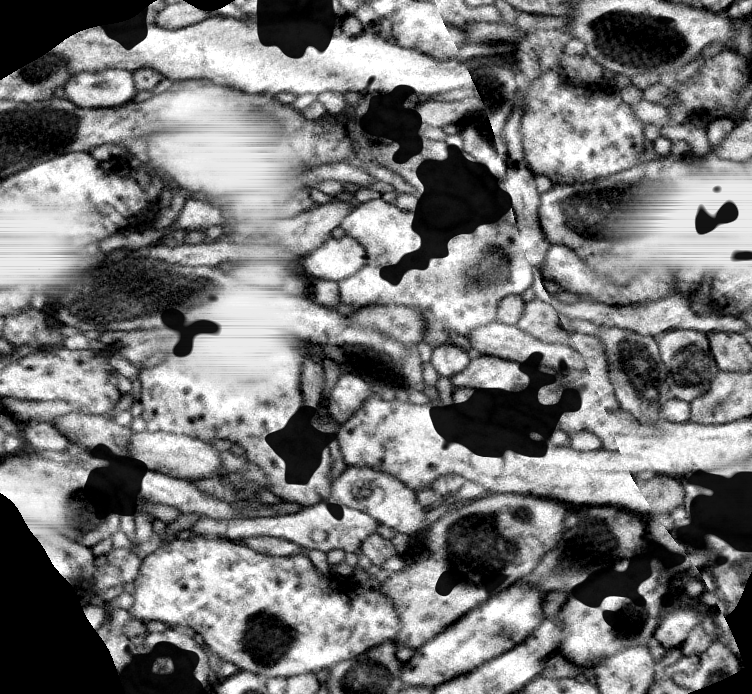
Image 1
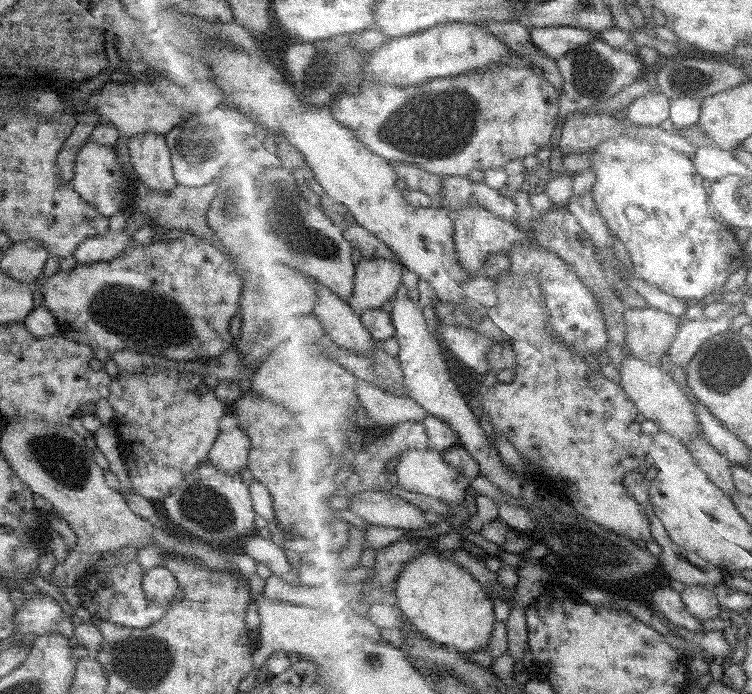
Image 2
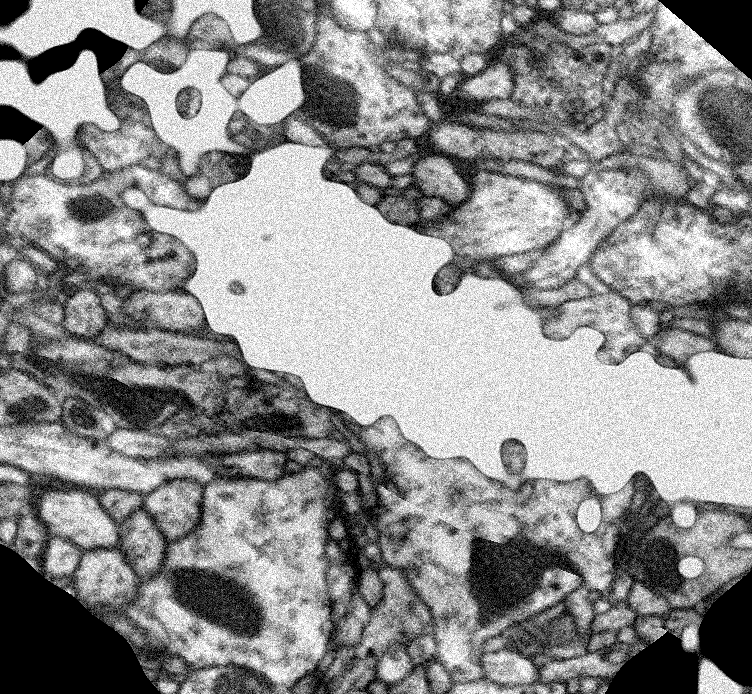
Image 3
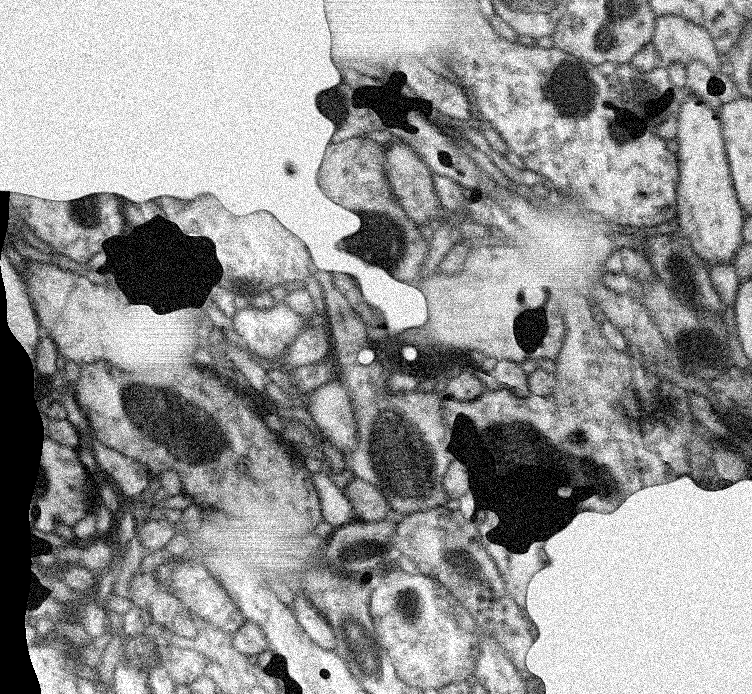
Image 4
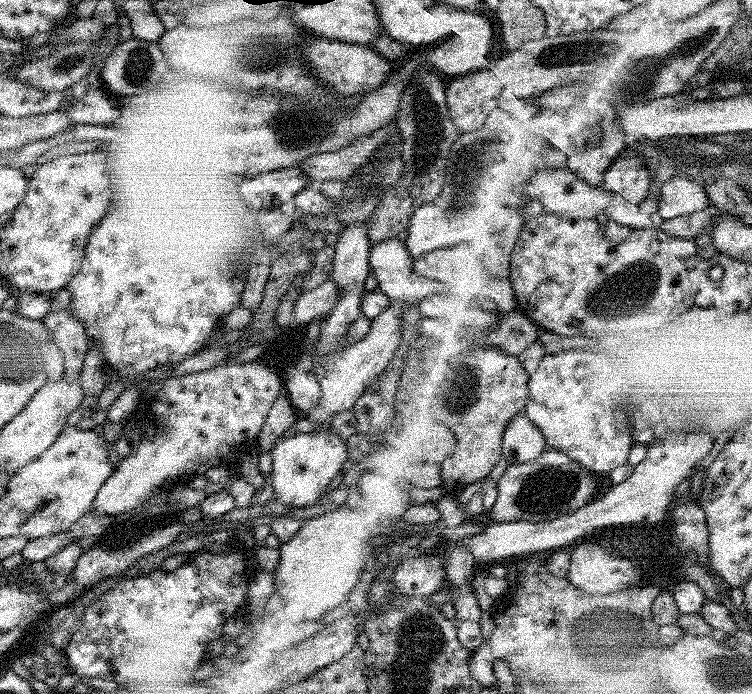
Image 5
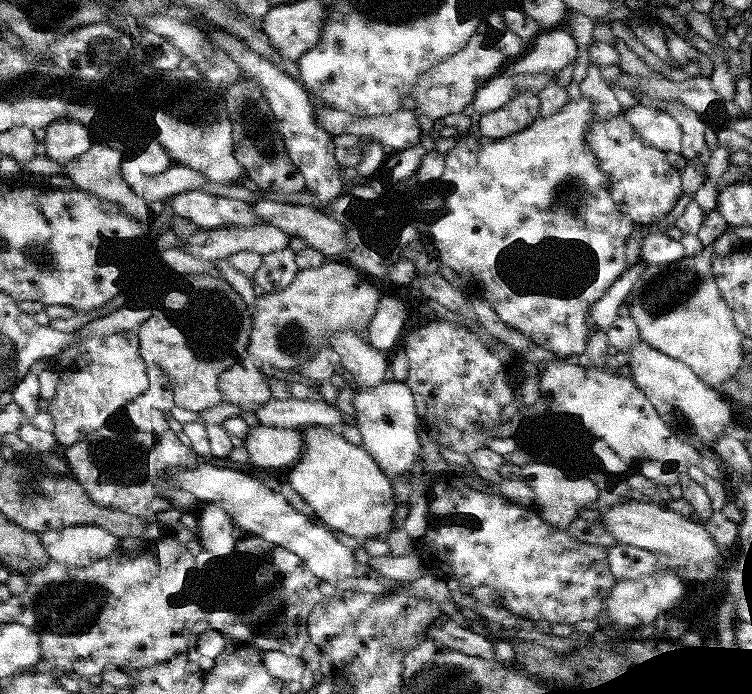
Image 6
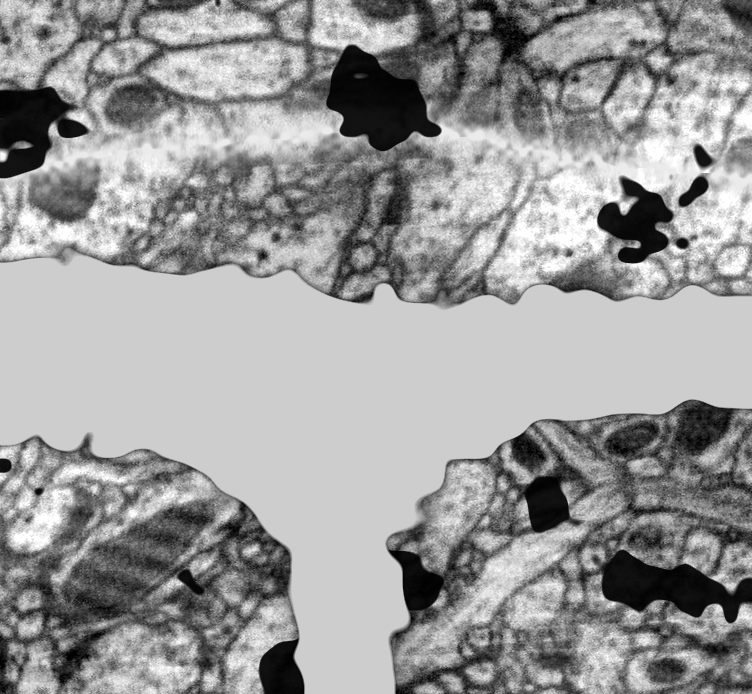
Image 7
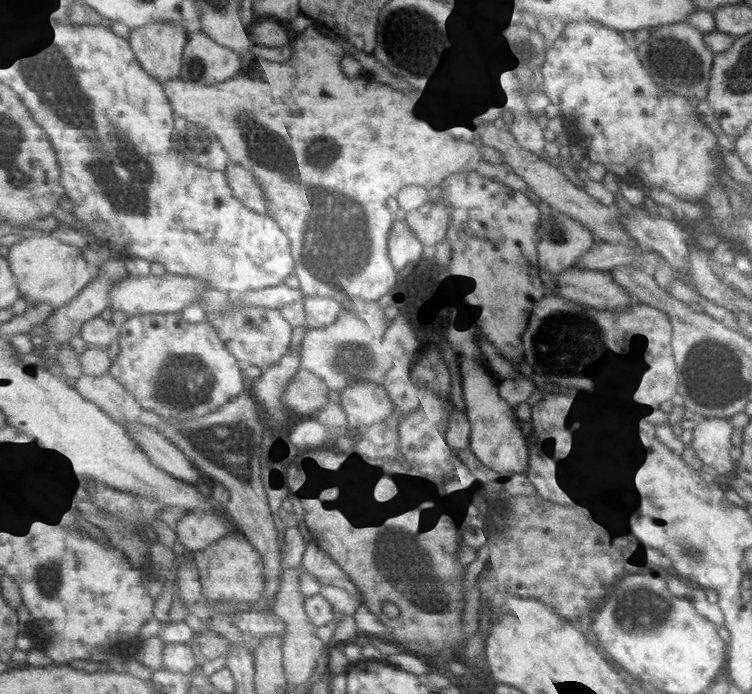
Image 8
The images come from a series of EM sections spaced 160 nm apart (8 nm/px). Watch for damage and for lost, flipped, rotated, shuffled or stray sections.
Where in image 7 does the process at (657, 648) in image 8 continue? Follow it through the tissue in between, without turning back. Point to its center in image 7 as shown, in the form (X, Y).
(135, 669)

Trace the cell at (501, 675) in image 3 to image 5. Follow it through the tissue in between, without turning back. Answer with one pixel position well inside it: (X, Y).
(3, 189)

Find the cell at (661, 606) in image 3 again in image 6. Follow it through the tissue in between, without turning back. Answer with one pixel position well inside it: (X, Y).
(657, 249)

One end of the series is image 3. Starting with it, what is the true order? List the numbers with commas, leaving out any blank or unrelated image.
3, 6, 5, 2, 1, 7, 4, 8

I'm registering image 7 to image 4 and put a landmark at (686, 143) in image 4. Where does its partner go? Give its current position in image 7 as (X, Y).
(158, 81)

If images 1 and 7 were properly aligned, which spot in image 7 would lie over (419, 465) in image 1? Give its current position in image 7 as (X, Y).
(287, 245)

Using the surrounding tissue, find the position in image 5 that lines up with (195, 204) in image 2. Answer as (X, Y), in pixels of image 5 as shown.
(554, 176)

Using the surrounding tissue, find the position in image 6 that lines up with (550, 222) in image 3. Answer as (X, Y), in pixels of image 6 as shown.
(363, 487)

